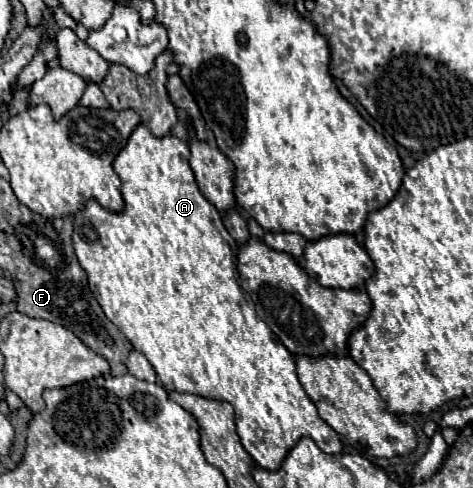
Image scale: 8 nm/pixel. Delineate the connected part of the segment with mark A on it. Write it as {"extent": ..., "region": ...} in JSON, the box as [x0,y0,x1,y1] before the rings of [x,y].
{"extent":[73,122,341,470],"region":[[[141,122],[129,136],[125,148],[117,154],[117,158],[113,160],[113,168],[117,172],[117,176],[121,178],[123,186],[121,186],[121,194],[123,194],[123,210],[121,212],[111,212],[107,208],[103,208],[97,200],[87,200],[85,208],[79,210],[73,216],[73,248],[75,254],[79,258],[79,264],[83,266],[83,270],[87,272],[89,278],[89,288],[93,292],[93,296],[97,298],[97,302],[101,304],[105,316],[129,338],[129,342],[133,344],[133,348],[141,350],[145,354],[145,358],[153,364],[159,382],[167,388],[167,390],[177,390],[177,392],[191,392],[191,394],[199,394],[205,398],[215,398],[215,400],[225,400],[235,408],[235,426],[237,426],[237,434],[241,438],[243,448],[249,452],[249,456],[255,460],[257,466],[265,468],[265,470],[277,470],[279,464],[283,462],[283,458],[287,456],[287,452],[297,444],[299,438],[309,436],[315,440],[315,444],[327,452],[327,454],[339,454],[341,452],[341,442],[339,442],[339,434],[325,422],[319,418],[315,404],[311,402],[311,398],[305,394],[303,386],[297,380],[295,374],[295,360],[291,356],[291,352],[279,342],[275,340],[275,334],[271,332],[271,328],[257,316],[253,302],[249,300],[249,294],[243,292],[241,284],[239,284],[239,274],[235,274],[235,252],[231,246],[231,236],[223,226],[221,214],[217,212],[217,208],[201,194],[193,170],[189,168],[189,144],[185,140],[179,140],[175,136],[163,136],[157,138],[151,134],[151,130]]]}

